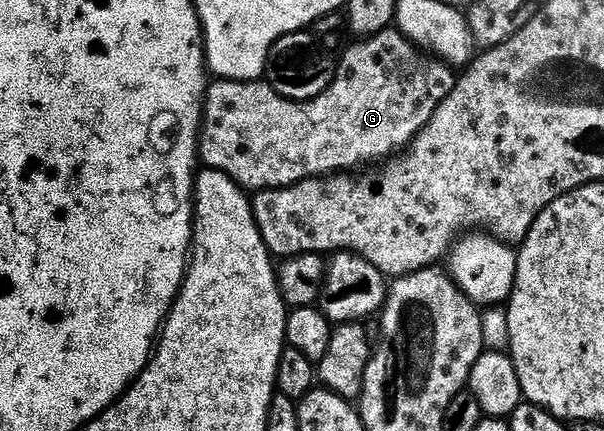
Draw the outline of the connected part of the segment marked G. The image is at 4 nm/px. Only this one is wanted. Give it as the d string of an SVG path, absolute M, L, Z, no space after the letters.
M396 29L380 31L357 41L354 47L347 48L345 56L338 63L336 60L333 80L329 83L327 90L319 93L319 97L315 97L308 103L300 103L294 99L285 99L279 93L275 93L275 89L264 81L227 79L210 82L203 96L197 153L200 162L206 168L222 171L227 177L231 177L238 187L248 189L253 193L268 191L274 187L289 187L293 183L302 183L304 179L316 179L318 177L329 177L334 173L345 173L348 167L357 167L360 163L373 163L376 159L386 158L385 160L388 160L390 157L404 152L409 144L412 143L413 138L425 128L427 121L431 121L435 109L449 96L454 82L454 72L446 64L442 63L439 59L426 58L400 31Z

